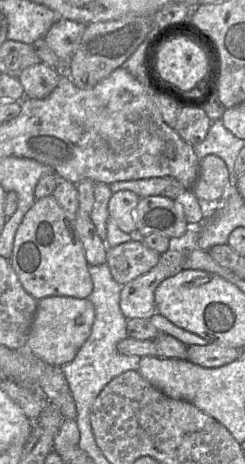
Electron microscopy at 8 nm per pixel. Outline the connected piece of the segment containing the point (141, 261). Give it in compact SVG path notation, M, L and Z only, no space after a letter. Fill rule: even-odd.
M136 239L108 247L106 263L114 280L125 285L149 272L160 259L160 254L147 247L142 239Z

